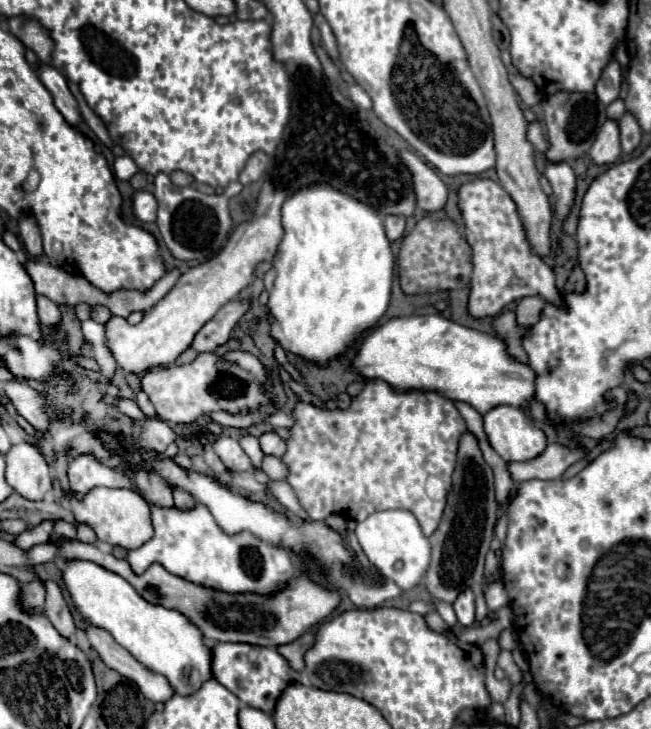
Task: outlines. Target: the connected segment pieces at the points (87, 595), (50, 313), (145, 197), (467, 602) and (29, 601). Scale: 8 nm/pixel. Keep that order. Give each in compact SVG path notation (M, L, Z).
M63 558L61 566L65 588L71 594L71 600L83 622L107 630L115 642L121 644L135 660L145 664L151 672L167 676L177 694L189 696L197 692L203 680L211 678L209 648L203 642L201 632L197 632L197 628L193 628L185 616L149 604L125 578L105 570L95 562Z
M37 296L37 314L39 314L41 324L45 324L45 326L57 326L61 320L59 306L45 296Z
M145 190L135 192L131 198L131 212L141 222L155 222L155 212L157 212L155 196Z
M465 590L461 592L461 596L453 602L455 614L457 614L457 622L461 626L471 626L475 622L475 602L473 602L473 592Z
M37 580L37 584L29 584L21 592L21 604L31 612L43 612L43 598L45 598L45 588L41 580Z

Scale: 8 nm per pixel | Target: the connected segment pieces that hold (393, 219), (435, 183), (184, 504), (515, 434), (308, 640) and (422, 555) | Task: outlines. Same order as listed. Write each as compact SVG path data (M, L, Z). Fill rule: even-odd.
M387 216L383 220L383 224L385 224L385 234L391 242L403 236L403 230L405 230L405 218L403 216Z
M399 150L399 156L407 166L407 170L411 172L417 206L427 212L435 212L443 208L447 202L447 188L439 180L439 176L419 156L411 154L409 150Z
M171 486L171 490L173 490L173 498L175 498L177 508L191 508L193 506L195 500L193 500L193 496L189 492L181 490L179 486Z
M495 406L483 416L489 444L505 462L523 462L539 456L547 446L547 436L529 414L515 406Z
M307 632L305 636L301 636L301 640L295 640L293 644L285 644L281 648L277 648L277 652L289 662L289 666L295 672L303 672L305 670L305 654L307 650L311 650L315 644L315 632Z
M409 510L373 512L367 520L359 522L355 530L363 552L387 580L393 580L403 590L411 590L421 584L431 560L431 542L421 532L417 518ZM397 562L401 562L403 566L395 568Z

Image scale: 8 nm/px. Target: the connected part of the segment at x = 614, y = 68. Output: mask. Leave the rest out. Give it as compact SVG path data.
M613 58L601 72L601 78L595 84L595 94L603 104L611 104L615 98L619 98L619 88L621 88L621 68Z

